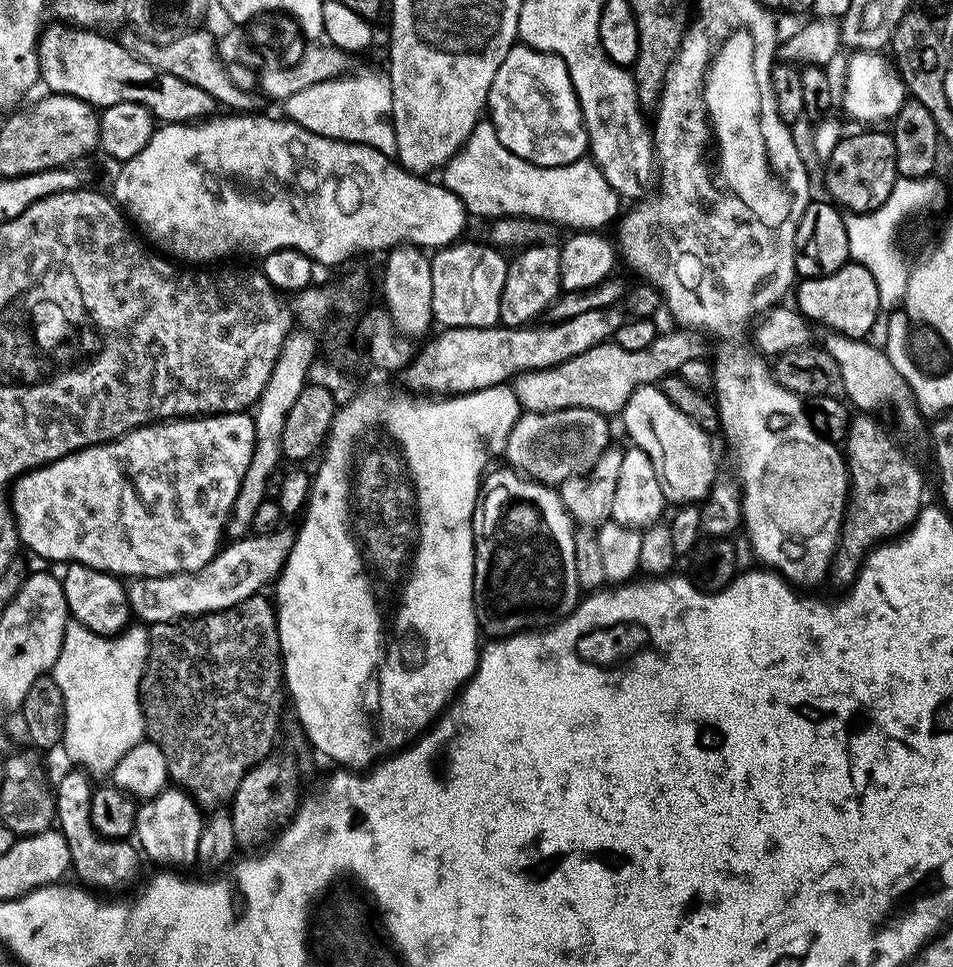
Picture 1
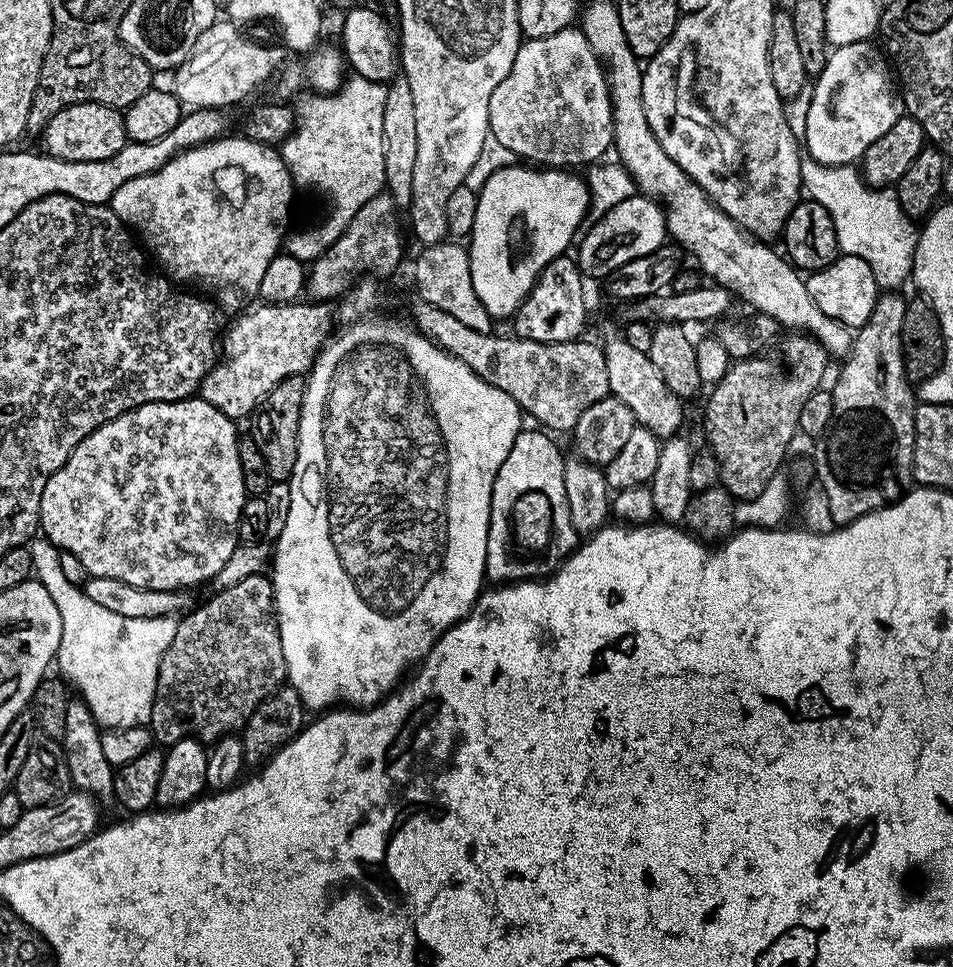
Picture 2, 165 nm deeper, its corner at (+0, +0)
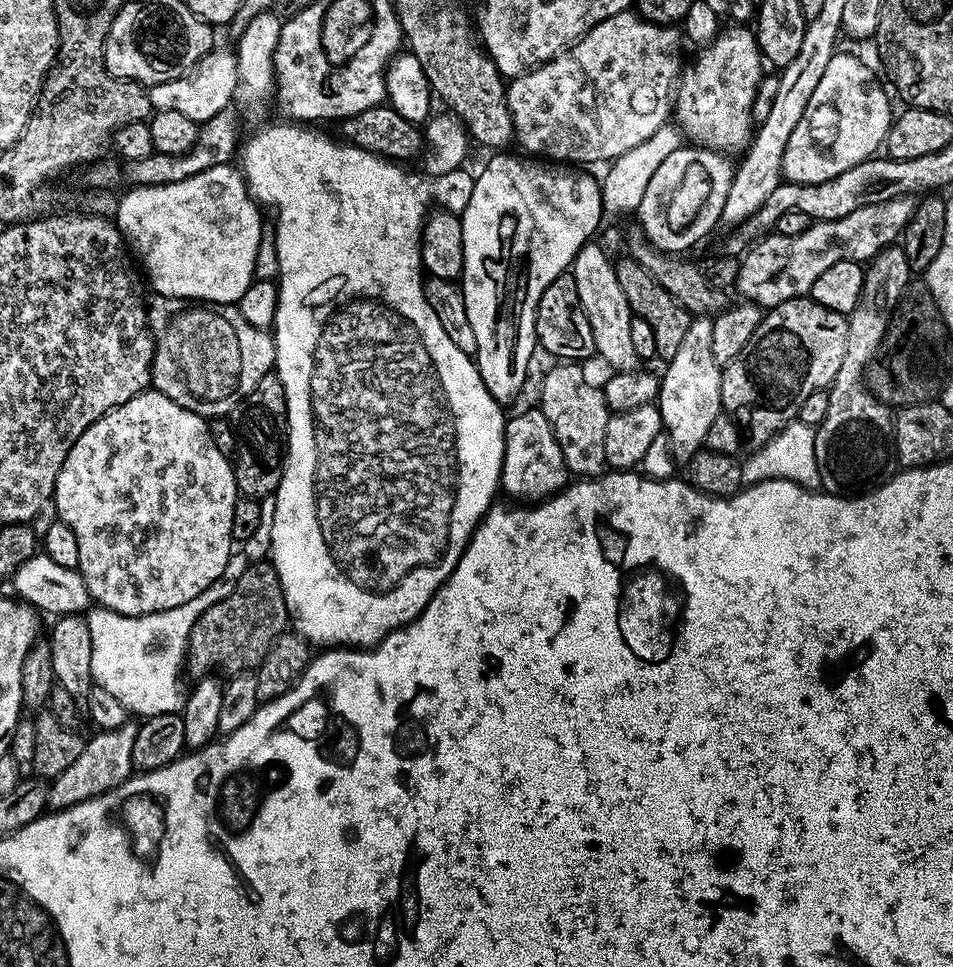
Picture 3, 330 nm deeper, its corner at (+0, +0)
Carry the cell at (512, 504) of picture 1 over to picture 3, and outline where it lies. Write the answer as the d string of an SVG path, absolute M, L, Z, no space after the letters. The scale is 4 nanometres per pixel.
M532 406L505 423L504 465L500 471L503 491L517 496L520 502L539 502L556 495L569 480L570 473L562 458L562 450L554 438L554 430L539 407Z

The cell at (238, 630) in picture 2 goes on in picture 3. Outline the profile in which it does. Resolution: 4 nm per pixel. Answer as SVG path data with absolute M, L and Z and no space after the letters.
M270 562L249 563L247 570L236 581L236 588L222 602L210 606L194 622L188 639L187 671L199 678L221 668L224 674L235 674L259 668L262 658L290 624L288 607L282 586L276 577L276 567Z

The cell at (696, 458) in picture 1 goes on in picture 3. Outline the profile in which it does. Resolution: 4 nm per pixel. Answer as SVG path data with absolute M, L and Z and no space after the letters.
M589 242L578 250L572 260L570 269L574 278L574 286L578 286L578 298L582 302L582 310L590 322L590 330L594 334L596 356L604 359L616 372L634 372L641 367L642 361L634 354L634 346L630 335L630 322L633 312L626 302L626 294L618 282L618 274L613 257L608 257L596 242Z

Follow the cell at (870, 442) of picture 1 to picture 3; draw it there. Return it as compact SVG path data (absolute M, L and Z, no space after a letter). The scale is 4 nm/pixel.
M900 246L883 248L867 261L858 306L847 313L846 354L838 374L827 389L826 418L816 428L814 454L818 454L820 488L825 492L854 496L872 491L891 480L898 471L894 447L894 412L866 387L866 373L888 329L892 311L902 298L914 273Z

